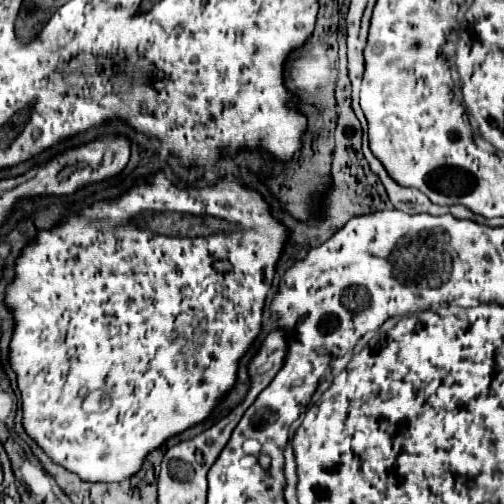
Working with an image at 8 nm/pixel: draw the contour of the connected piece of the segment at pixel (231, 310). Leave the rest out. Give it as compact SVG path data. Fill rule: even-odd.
M163 170L153 172L149 180L137 180L129 190L125 190L125 192L123 192L121 196L117 196L117 198L95 202L95 204L91 204L87 210L83 208L83 210L81 210L81 214L65 216L65 218L61 218L61 220L59 220L59 224L55 224L53 228L39 230L39 232L35 234L33 242L29 242L29 244L21 250L21 254L17 256L17 260L15 260L15 278L13 278L13 280L7 284L7 288L5 288L5 308L13 314L13 322L15 322L15 326L13 326L13 336L11 336L11 342L9 342L9 364L11 364L11 370L13 370L13 372L15 372L15 376L17 376L17 384L19 384L19 390L21 390L21 408L23 408L21 424L23 424L23 430L27 432L27 436L31 436L31 440L35 440L35 442L39 444L39 448L43 448L43 452L45 452L53 462L57 462L57 464L61 464L65 470L69 470L69 472L77 474L77 476L79 476L81 480L85 480L85 482L91 482L91 484L97 484L97 482L119 484L119 482L131 480L131 476L135 476L135 474L141 470L141 466L143 466L145 458L147 458L153 450L159 450L159 448L161 448L169 438L173 438L173 436L177 436L177 434L181 434L181 432L185 432L185 430L189 430L189 428L193 428L193 426L197 426L197 424L205 422L205 420L213 414L213 410L215 410L215 408L217 408L217 406L227 398L227 394L233 390L233 386L235 386L235 382L237 382L239 360L249 352L249 348L253 346L253 342L255 342L255 340L259 338L259 334L261 334L261 324L263 324L263 320L261 320L261 318L263 318L263 316L261 316L261 312L263 312L263 306L265 306L265 298L267 298L267 294L269 294L269 290L271 290L271 282L273 282L273 278L275 278L275 268L283 252L284 244L288 239L288 236L288 229L270 214L270 208L267 205L267 202L265 202L265 198L261 196L261 192L257 192L255 188L247 186L247 184L245 184L245 182L241 182L239 178L235 178L235 176L225 176L225 178L223 178L223 182L213 184L213 186L205 186L205 188L199 188L199 186L191 186L191 188L177 188L177 186L173 186L173 182L165 176L165 172L163 172ZM131 212L133 212L133 214L139 214L139 212L191 212L191 214L199 214L199 216L209 214L209 216L225 218L225 220L229 220L229 222L239 222L240 229L229 233L229 236L221 236L221 234L217 234L217 236L207 236L207 238L163 238L163 236L159 236L159 234L153 234L151 230L139 230L139 228L131 226L131 224L127 222L127 216L131 216ZM97 244L99 244L103 250L95 250L95 246L97 246ZM59 282L63 284L65 312L59 312L59 310L55 308L55 288L57 288L57 284L59 284ZM97 388L107 390L107 392L109 392L109 396L111 396L111 408L109 408L105 414L94 414L98 409L110 405L110 401L108 399L107 405L104 405L101 402L104 392L101 390L96 391Z

